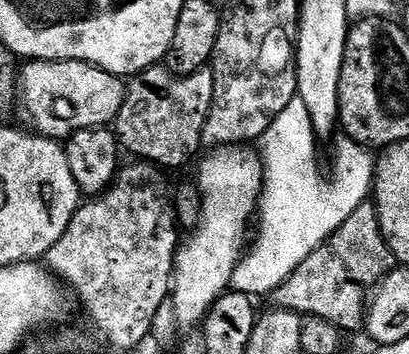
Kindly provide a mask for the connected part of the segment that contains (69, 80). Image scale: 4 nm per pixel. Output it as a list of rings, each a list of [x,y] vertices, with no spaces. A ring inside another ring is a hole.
[[[30,60],[23,66],[17,80],[20,106],[26,109],[31,124],[35,126],[33,129],[41,137],[66,140],[82,130],[109,127],[125,102],[127,83],[119,75],[104,72],[87,62]]]

